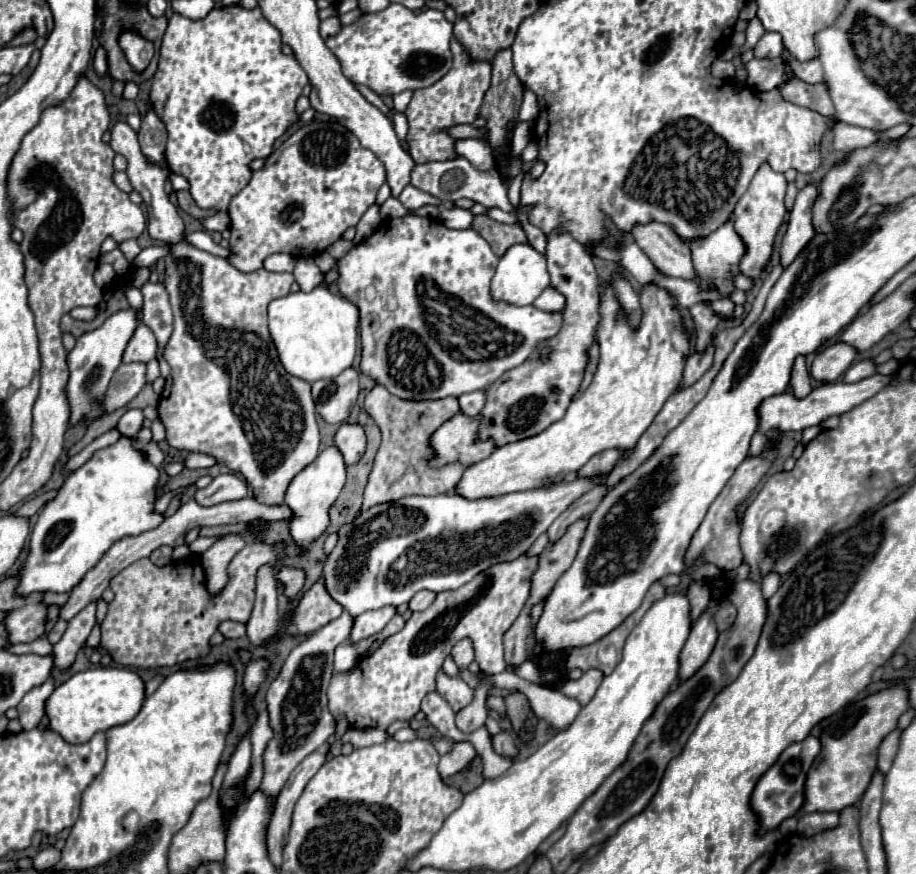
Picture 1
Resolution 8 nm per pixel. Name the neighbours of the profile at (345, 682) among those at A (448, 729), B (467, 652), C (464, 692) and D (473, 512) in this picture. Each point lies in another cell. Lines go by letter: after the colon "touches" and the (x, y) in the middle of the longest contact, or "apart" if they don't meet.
A: touches (423, 698)
B: touches (471, 642)
C: touches (435, 679)
D: touches (480, 572)

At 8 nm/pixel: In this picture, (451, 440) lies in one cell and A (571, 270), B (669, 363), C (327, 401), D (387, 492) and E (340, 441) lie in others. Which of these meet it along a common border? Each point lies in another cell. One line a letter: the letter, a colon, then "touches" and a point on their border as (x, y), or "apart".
A: touches (487, 437)
B: touches (481, 460)
C: apart
D: touches (432, 450)
E: apart

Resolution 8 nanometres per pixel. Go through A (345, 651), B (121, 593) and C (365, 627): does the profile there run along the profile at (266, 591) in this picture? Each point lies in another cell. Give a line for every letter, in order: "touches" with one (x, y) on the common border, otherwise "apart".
A: apart
B: touches (255, 587)
C: apart

